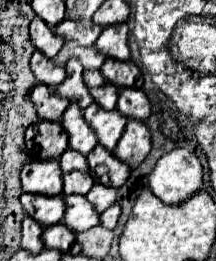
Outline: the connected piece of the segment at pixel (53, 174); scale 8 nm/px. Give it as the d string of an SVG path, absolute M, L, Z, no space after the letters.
M31 159L29 163L23 165L21 183L23 183L23 191L29 191L29 193L41 193L41 195L63 193L63 177L61 177L59 161Z

